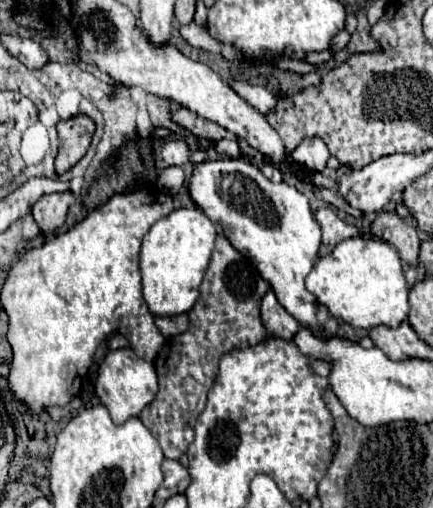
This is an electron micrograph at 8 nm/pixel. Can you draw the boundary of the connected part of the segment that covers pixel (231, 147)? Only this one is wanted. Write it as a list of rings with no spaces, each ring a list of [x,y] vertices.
[[[221,139],[219,143],[215,143],[217,151],[223,155],[223,157],[241,157],[241,147],[237,141],[229,141],[229,139]]]

